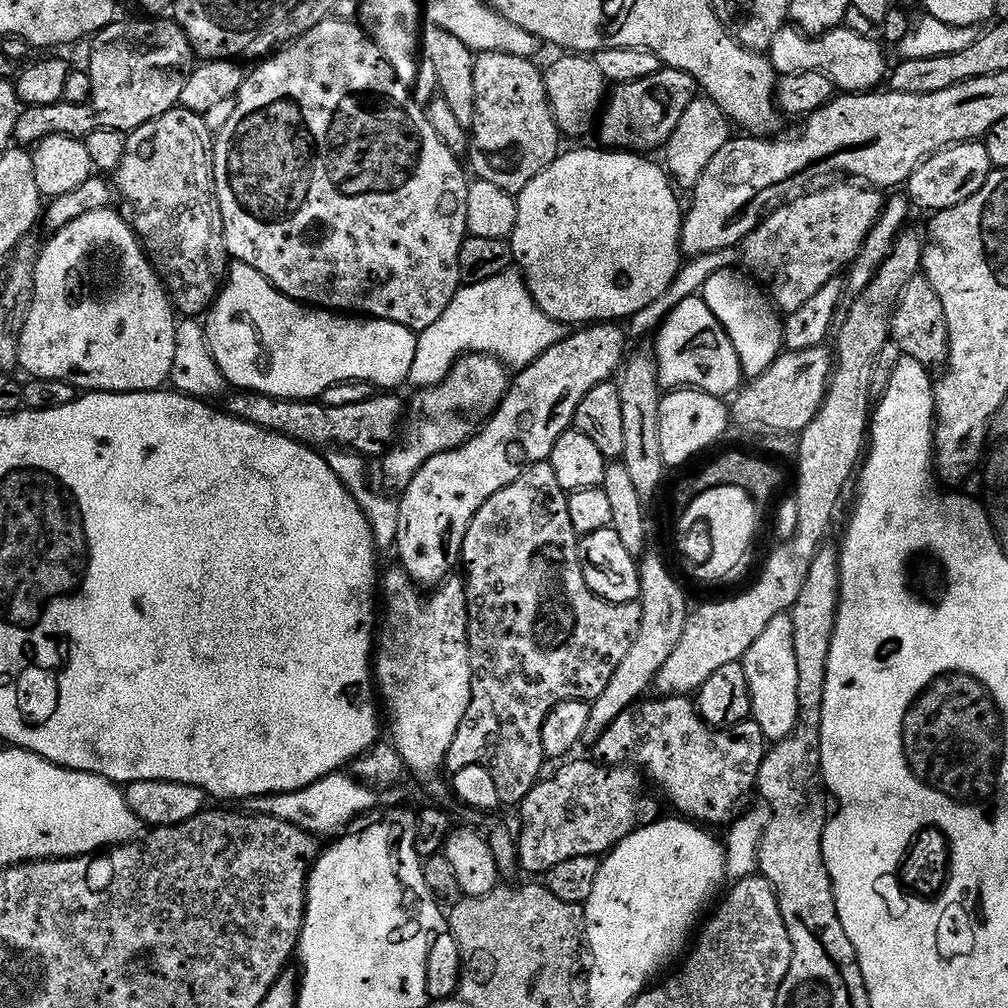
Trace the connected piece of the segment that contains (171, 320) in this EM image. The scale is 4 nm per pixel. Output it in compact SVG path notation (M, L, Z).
M115 207L94 210L90 214L82 214L82 218L74 218L62 230L51 233L47 237L48 245L39 249L36 258L36 289L32 313L26 318L26 326L20 335L20 368L28 371L29 377L38 380L61 380L73 384L77 390L89 392L154 392L163 389L169 383L174 366L174 346L178 331L178 313L173 305L168 289L164 287L160 276L152 263L148 261L148 253L144 245L136 237L136 232L124 220Z

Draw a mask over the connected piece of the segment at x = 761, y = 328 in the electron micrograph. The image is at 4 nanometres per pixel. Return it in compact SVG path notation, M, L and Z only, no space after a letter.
M731 267L711 275L702 289L702 299L726 330L730 342L734 342L741 373L745 377L755 378L770 370L770 366L785 351L784 320L765 289L751 275L738 271Z

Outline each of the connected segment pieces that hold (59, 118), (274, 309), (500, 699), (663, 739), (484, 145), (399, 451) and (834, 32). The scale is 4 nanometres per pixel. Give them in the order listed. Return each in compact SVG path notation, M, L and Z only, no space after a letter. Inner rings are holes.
M144 18L148 20L132 20L129 24L113 22L95 37L97 48L86 65L92 77L92 93L84 104L58 103L50 106L28 106L21 111L18 122L14 126L13 141L19 147L28 150L41 144L51 136L69 136L75 140L84 140L94 130L118 130L130 134L146 122L166 114L177 107L182 98L182 86L186 86L188 76L194 67L194 53L188 35L180 29L172 18Z
M236 262L229 267L227 277L220 289L215 304L212 305L206 316L206 335L208 338L208 349L212 351L214 362L218 362L218 370L222 370L225 381L233 384L233 389L245 392L261 392L267 396L276 396L280 400L298 400L301 402L312 402L323 397L324 391L335 384L344 384L348 380L362 380L365 384L371 384L380 390L396 390L399 384L408 384L410 366L414 366L414 354L416 353L417 333L411 332L406 326L395 324L389 320L373 320L361 318L356 314L341 314L307 304L301 304L299 300L291 300L286 294L279 292L272 283L254 266Z
M551 463L536 464L518 478L506 490L498 490L494 498L490 498L478 510L478 514L470 522L470 530L466 530L466 538L462 546L462 572L466 577L468 590L468 645L472 655L472 697L466 710L466 718L462 718L462 726L458 726L458 734L454 734L454 742L448 751L446 765L449 773L455 774L466 770L468 764L480 764L494 778L494 786L498 786L498 798L501 805L523 804L526 794L541 779L546 757L542 750L542 726L554 710L567 700L591 702L610 686L610 678L614 678L614 670L630 646L634 646L634 638L638 634L638 626L642 626L642 610L639 603L611 604L598 598L586 586L586 578L580 565L580 549L578 537L574 530L574 522L570 522L568 509L568 493L558 486L558 478L554 478ZM522 562L568 562L570 566L570 612L562 612L562 602L554 596L556 614L546 612L546 620L538 618L530 610L534 604L524 604L522 600L532 600L532 592L522 598Z
M665 696L655 699L645 699L631 710L618 714L618 718L610 722L602 738L598 738L598 742L591 745L591 755L601 764L631 766L643 773L647 779L649 776L654 783L660 784L665 798L680 811L677 813L681 817L701 826L724 823L727 825L737 815L736 807L751 792L753 795L756 788L756 775L762 766L766 751L762 730L758 730L758 726L751 722L737 724L735 728L727 730L709 728L688 696Z
M482 52L474 66L476 117L470 129L474 176L513 194L534 182L562 152L562 133L548 105L544 72L534 65L532 60L514 54Z
M470 352L461 356L441 384L419 389L412 404L410 400L402 435L391 449L393 452L383 457L385 482L392 488L403 490L427 460L473 440L496 413L496 407L504 401L509 387L510 372L501 360L486 352Z
M786 26L776 35L766 56L780 76L820 72L828 76L841 93L859 94L879 89L890 72L890 63L884 57L885 49L873 40L871 35L856 34L843 26L832 28L820 36L802 32L795 26Z

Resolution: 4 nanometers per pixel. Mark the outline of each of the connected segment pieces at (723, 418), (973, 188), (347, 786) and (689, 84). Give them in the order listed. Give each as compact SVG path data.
M694 388L672 390L660 402L662 458L669 469L684 464L704 452L730 425L730 408L721 397Z
M968 140L965 144L952 144L925 158L914 170L906 185L906 195L913 205L925 208L928 214L950 210L978 194L994 171L990 154L983 142Z
M339 771L297 792L287 792L277 796L258 796L251 801L250 808L253 813L261 816L277 816L280 820L311 832L317 838L332 835L335 837L352 826L347 824L354 823L359 816L366 815L375 806L375 795L377 796L377 793L369 785L361 784L355 775Z
M667 66L650 74L650 78L617 84L611 89L598 116L599 143L608 150L631 150L637 154L651 153L651 148L663 149L682 121L686 108L697 96L696 79L682 70Z

